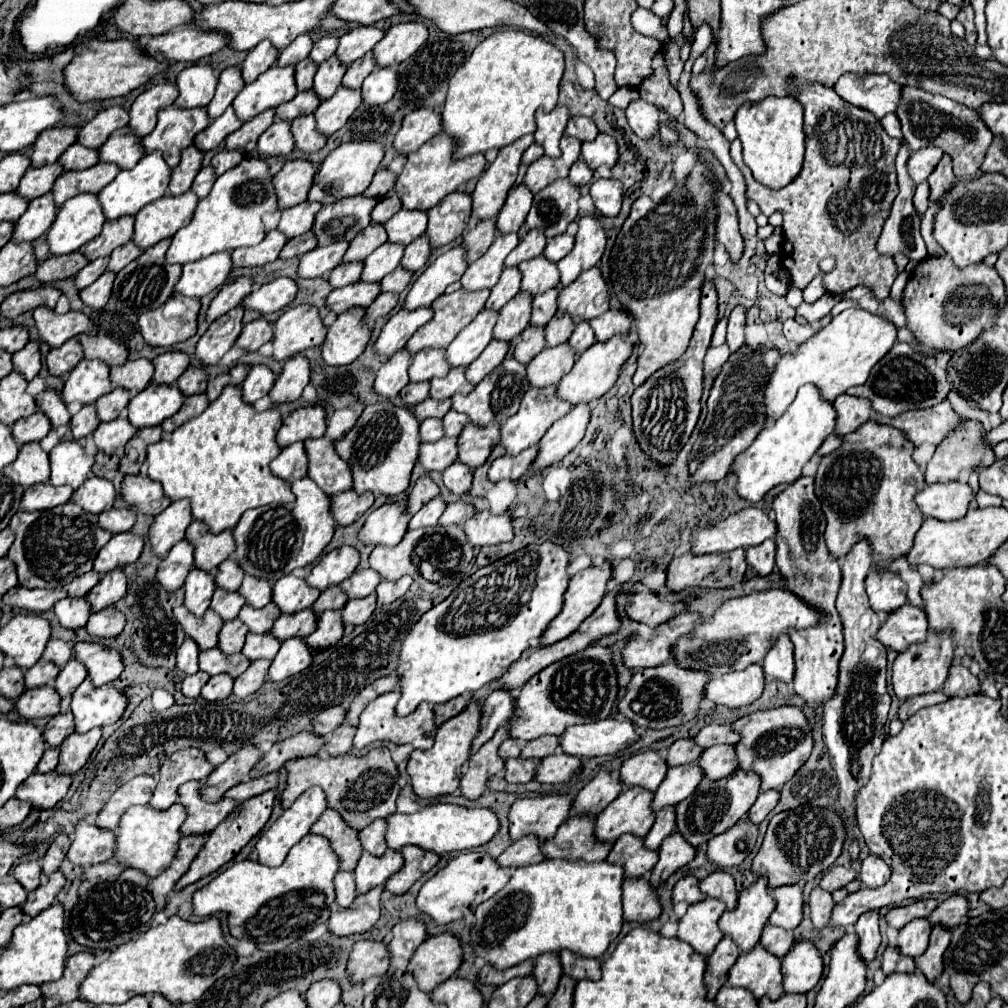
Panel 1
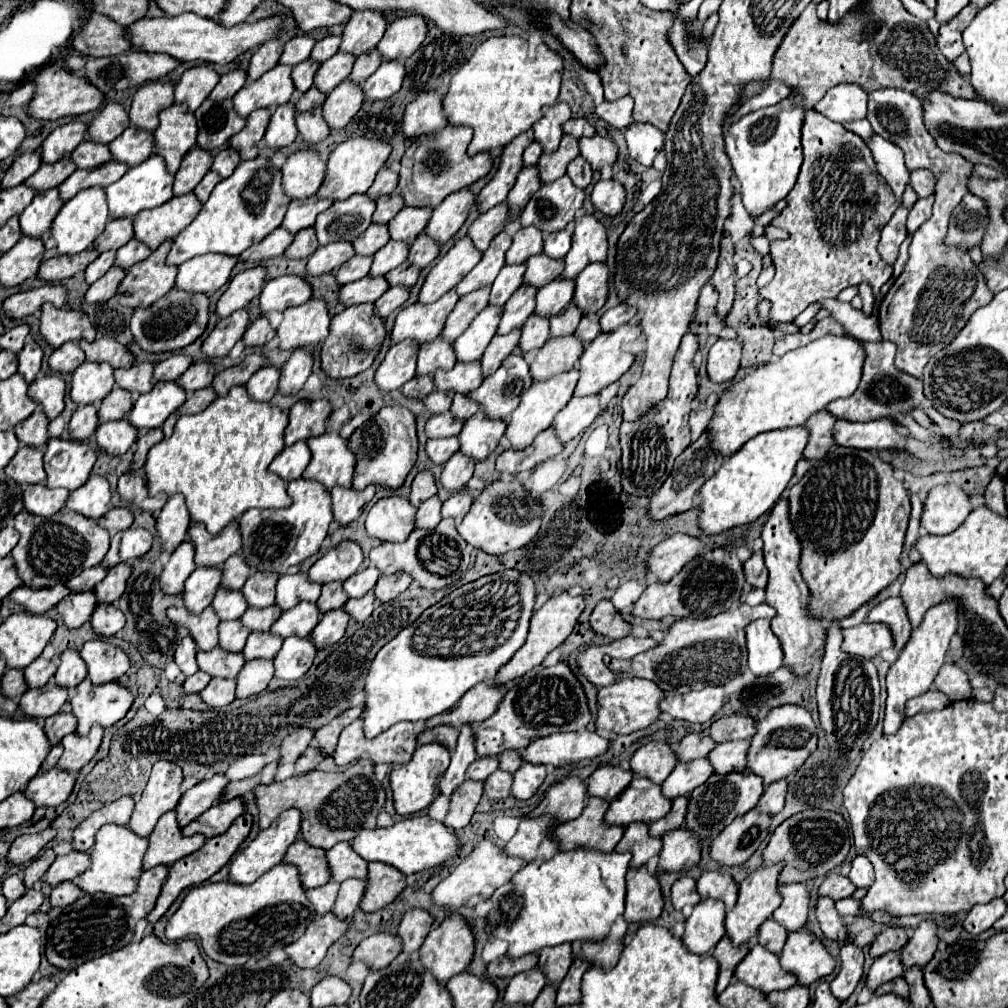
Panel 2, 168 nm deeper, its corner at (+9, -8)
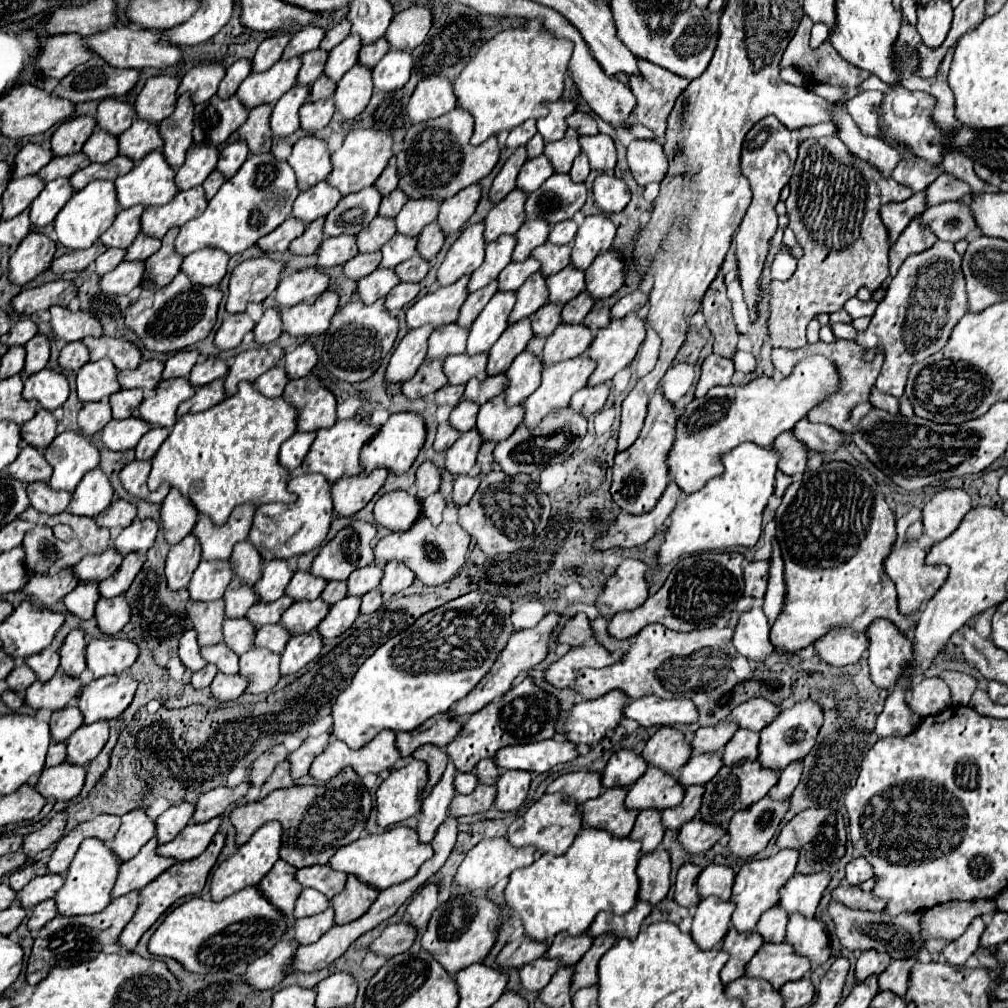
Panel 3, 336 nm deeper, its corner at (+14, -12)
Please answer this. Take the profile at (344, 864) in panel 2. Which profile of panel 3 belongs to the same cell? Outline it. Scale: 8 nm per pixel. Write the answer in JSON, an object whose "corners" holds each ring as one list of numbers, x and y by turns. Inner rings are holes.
{"corners":[[328,866,302,868,302,870,296,872,296,880,304,888,314,888,328,898,336,896,342,890,342,884,346,884,346,876,342,876,342,872,330,870]]}

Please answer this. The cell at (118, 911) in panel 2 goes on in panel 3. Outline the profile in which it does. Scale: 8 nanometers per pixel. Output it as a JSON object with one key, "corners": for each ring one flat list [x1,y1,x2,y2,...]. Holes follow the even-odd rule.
{"corners":[[130,892,118,900,112,900,108,904,108,908,104,908,102,912,98,912,94,916,72,916,72,918,56,916,56,918,52,918,38,932,38,936,34,940,32,954,26,964,26,982,30,986,36,986,38,980,42,980,42,976,46,976,46,972,50,972,50,968,74,966,74,964,80,964,82,960,92,960,94,956,98,956,98,950,102,946,116,942,122,928,132,920,136,908,138,908,138,892]]}

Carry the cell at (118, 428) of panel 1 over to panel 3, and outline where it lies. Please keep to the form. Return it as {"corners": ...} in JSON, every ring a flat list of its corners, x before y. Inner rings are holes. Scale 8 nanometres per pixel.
{"corners":[[126,418,126,420,110,420,102,430,102,442,110,450,130,450,138,444,138,440,150,430,142,418]]}

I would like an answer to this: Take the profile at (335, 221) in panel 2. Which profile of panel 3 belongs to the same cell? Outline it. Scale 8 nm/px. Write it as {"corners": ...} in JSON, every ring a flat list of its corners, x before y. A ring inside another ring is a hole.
{"corners":[[374,186,344,196,338,206,326,216,324,236,328,238,340,234,358,234,378,214,380,200,382,196]]}

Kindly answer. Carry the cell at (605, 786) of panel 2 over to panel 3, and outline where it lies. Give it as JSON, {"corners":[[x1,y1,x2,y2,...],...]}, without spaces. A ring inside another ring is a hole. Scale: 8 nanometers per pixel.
{"corners":[[618,750,612,754,602,774,602,786,604,790,610,786,632,786,646,772,646,768,648,762,634,750]]}

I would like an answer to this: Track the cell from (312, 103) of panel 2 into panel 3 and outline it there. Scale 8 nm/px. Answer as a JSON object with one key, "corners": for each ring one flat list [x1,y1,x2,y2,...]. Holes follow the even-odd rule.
{"corners":[[322,74,312,86,310,86,310,100,330,98,336,92,336,82,330,80,326,74]]}

